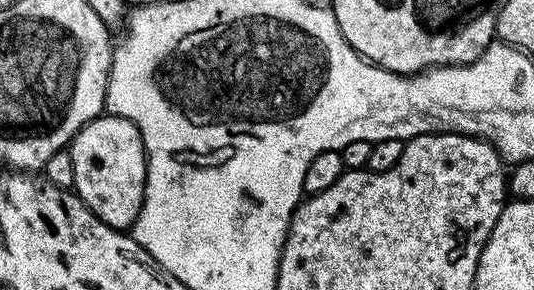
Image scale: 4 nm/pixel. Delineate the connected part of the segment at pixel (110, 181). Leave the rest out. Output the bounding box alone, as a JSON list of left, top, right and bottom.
[69,114,145,231]

